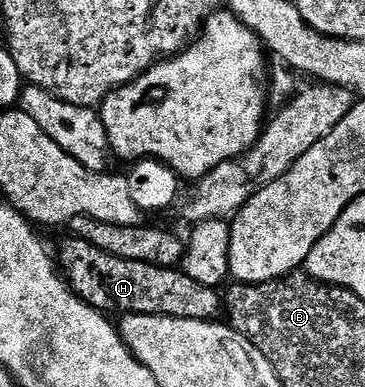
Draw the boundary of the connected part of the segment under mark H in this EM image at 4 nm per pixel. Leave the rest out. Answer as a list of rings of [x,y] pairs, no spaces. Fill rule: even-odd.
[[[68,239],[61,245],[59,265],[69,286],[91,307],[106,315],[126,313],[158,313],[161,317],[199,319],[212,321],[223,313],[223,297],[216,288],[204,286],[191,279],[180,268],[168,269],[147,263],[135,263],[135,259],[119,259],[91,247],[91,243]]]

